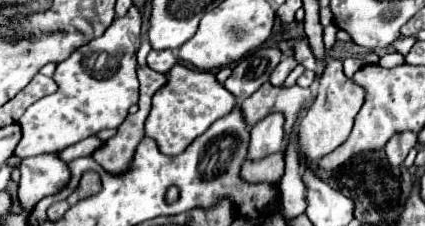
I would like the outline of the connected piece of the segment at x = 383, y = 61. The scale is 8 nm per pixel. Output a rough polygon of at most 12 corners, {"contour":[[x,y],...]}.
{"contour":[[397,51],[387,53],[379,60],[379,65],[393,69],[405,63]]}

